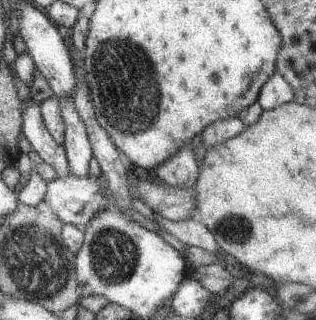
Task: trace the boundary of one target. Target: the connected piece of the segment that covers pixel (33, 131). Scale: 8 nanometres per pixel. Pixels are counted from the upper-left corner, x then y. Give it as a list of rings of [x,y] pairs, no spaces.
[[[31,95],[29,101],[24,103],[21,121],[21,131],[24,133],[24,137],[30,141],[31,149],[40,155],[44,163],[55,169],[56,177],[61,178],[72,174],[69,171],[69,161],[64,147],[58,145],[50,135],[44,125],[40,106]]]

